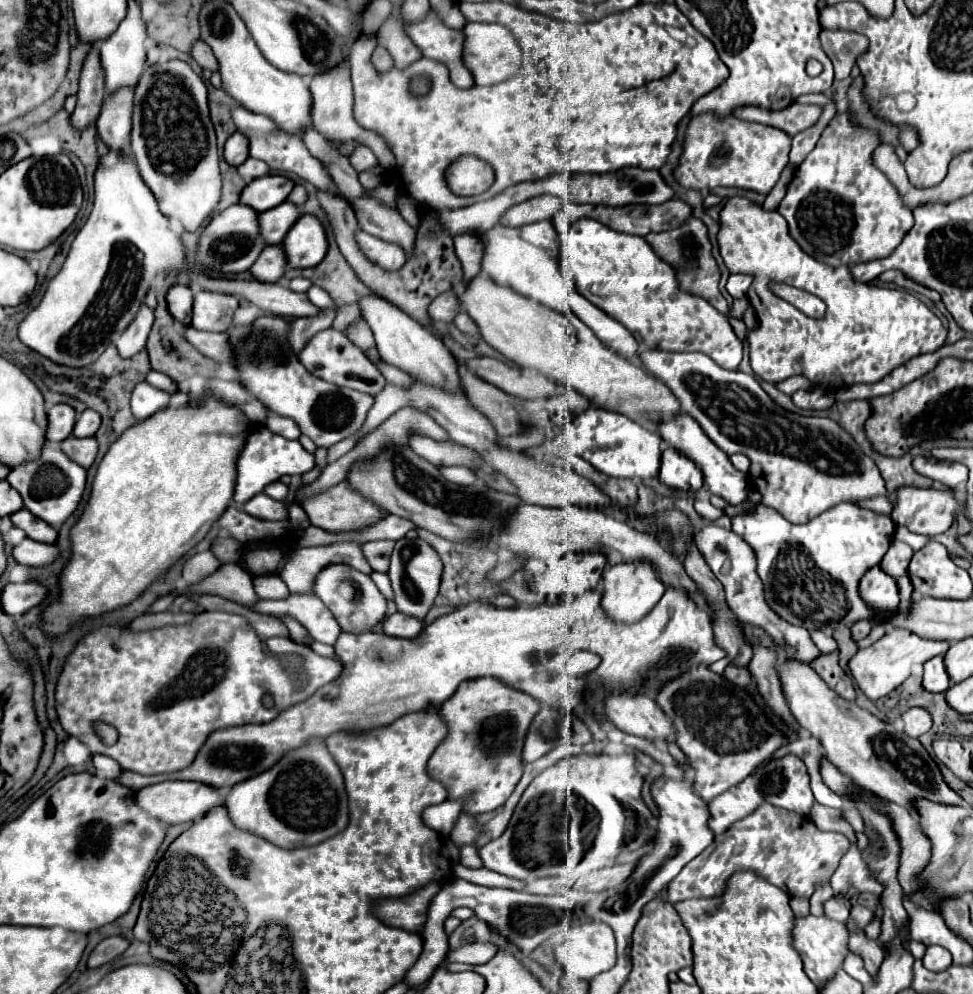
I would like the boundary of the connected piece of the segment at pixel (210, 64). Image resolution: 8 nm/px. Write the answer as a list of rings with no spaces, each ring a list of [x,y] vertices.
[[[199,38],[193,42],[191,46],[191,56],[195,58],[195,62],[201,66],[201,68],[209,68],[211,72],[217,70],[217,60],[213,56],[213,50],[209,50],[209,46]]]

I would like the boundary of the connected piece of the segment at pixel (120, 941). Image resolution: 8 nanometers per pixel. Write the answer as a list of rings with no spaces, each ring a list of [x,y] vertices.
[[[111,936],[111,938],[105,938],[103,942],[97,944],[97,948],[91,952],[89,956],[89,968],[97,968],[113,958],[117,958],[121,952],[125,952],[129,946],[129,940],[123,938],[123,936]]]

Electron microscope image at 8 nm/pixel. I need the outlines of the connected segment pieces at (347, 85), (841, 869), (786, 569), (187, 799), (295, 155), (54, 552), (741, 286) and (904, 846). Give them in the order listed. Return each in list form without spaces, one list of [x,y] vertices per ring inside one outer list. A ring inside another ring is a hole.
[[[349,58],[341,60],[341,64],[337,64],[331,70],[319,72],[311,78],[311,94],[313,94],[313,124],[317,130],[321,130],[321,134],[325,138],[333,138],[333,142],[347,142],[347,140],[363,140],[363,146],[369,146],[379,164],[383,168],[393,168],[395,166],[395,156],[387,144],[387,140],[373,132],[373,130],[365,130],[361,128],[355,118],[353,118],[353,90],[351,90],[351,70],[349,70]]]
[[[851,840],[851,848],[843,854],[837,870],[831,876],[831,888],[837,896],[843,896],[849,886],[859,888],[859,892],[873,892],[877,896],[881,894],[881,884],[869,878],[869,872],[865,870],[865,862],[861,862],[861,856],[857,852],[855,840]]]
[[[757,504],[755,510],[747,516],[731,518],[733,532],[739,534],[757,554],[757,572],[765,584],[765,600],[769,606],[787,622],[805,628],[819,628],[823,632],[831,632],[837,628],[851,626],[857,620],[873,620],[875,614],[861,602],[859,598],[859,580],[863,574],[878,565],[882,560],[895,534],[895,524],[889,516],[859,508],[859,506],[833,506],[825,514],[813,518],[807,524],[791,524],[777,510]]]
[[[165,780],[153,786],[145,786],[141,788],[137,794],[137,806],[141,806],[141,810],[145,810],[151,816],[161,818],[167,824],[181,824],[181,822],[197,822],[199,818],[203,818],[209,810],[217,808],[217,806],[225,806],[225,794],[209,784],[201,784],[201,782],[179,782],[179,780]]]
[[[237,104],[231,108],[231,118],[233,118],[237,130],[239,130],[241,134],[245,134],[245,138],[249,140],[249,154],[251,154],[253,158],[259,158],[259,160],[267,162],[269,166],[273,166],[271,170],[295,172],[299,178],[311,182],[311,184],[317,186],[317,188],[333,190],[333,192],[341,194],[341,192],[337,190],[335,182],[327,176],[327,170],[323,168],[323,164],[309,154],[309,150],[305,148],[305,144],[301,142],[301,138],[293,138],[293,136],[277,130],[277,126],[273,126],[273,122],[271,122],[269,118],[259,116],[259,114],[253,114],[253,112],[245,110],[243,106],[237,106]],[[283,166],[285,166],[285,168],[283,168]]]
[[[25,538],[19,546],[13,548],[13,556],[19,564],[41,568],[41,566],[53,564],[61,556],[61,550],[55,544],[43,544],[43,542]]]
[[[731,274],[727,280],[727,292],[733,298],[743,298],[747,294],[747,288],[751,286],[751,282],[753,282],[753,276],[749,276],[749,274]]]
[[[885,804],[881,806],[891,818],[893,818],[893,828],[897,834],[901,834],[901,866],[899,866],[899,882],[903,886],[903,892],[913,892],[917,890],[917,880],[915,874],[925,866],[929,858],[929,840],[917,830],[917,822],[913,822],[909,810],[897,804]]]

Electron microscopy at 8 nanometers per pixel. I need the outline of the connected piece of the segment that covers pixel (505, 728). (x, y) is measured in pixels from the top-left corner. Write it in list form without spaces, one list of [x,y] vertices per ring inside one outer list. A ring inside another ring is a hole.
[[[495,678],[463,682],[453,698],[441,706],[447,736],[429,760],[429,774],[447,786],[451,800],[463,800],[463,812],[475,816],[505,804],[523,774],[523,746],[529,726],[541,706]]]

